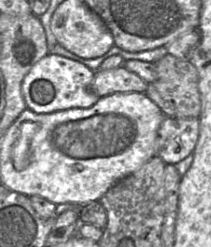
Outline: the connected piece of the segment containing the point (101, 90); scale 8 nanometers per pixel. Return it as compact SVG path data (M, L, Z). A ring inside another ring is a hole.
M124 66L95 71L93 91L100 98L117 92L145 93L147 87L148 83Z

